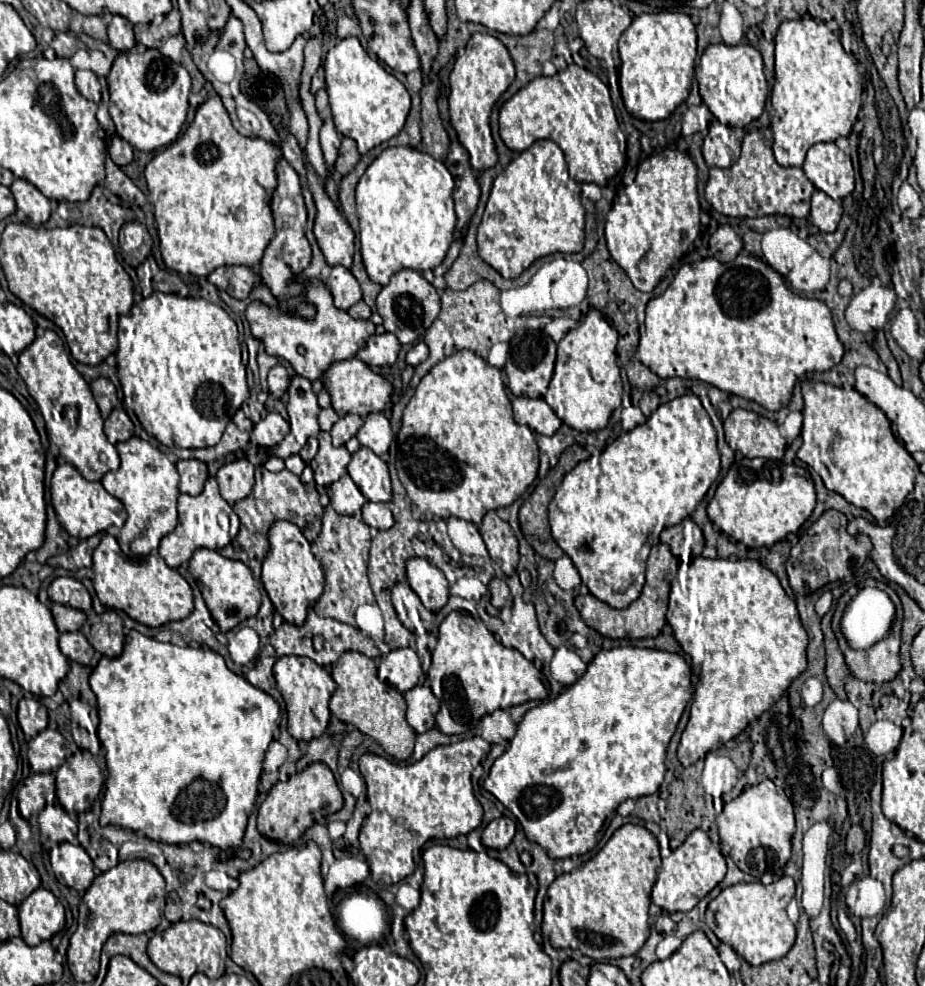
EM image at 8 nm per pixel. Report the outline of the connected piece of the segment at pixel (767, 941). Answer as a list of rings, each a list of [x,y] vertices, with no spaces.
[[[783,876],[769,886],[763,886],[761,882],[739,882],[723,888],[721,894],[709,902],[705,922],[715,936],[729,944],[745,962],[759,966],[785,956],[795,942],[795,926],[785,910],[793,896],[795,882],[789,876]]]

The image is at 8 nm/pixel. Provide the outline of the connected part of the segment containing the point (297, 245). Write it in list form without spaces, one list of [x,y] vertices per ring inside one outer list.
[[[285,158],[277,160],[275,172],[277,172],[277,190],[271,200],[271,210],[273,210],[273,218],[275,218],[275,238],[267,246],[265,256],[261,260],[261,280],[277,296],[277,300],[285,300],[285,306],[289,306],[291,310],[297,310],[297,314],[305,314],[305,318],[313,318],[313,306],[301,302],[301,298],[289,298],[289,288],[287,288],[291,276],[299,274],[311,262],[311,246],[305,238],[307,210],[303,204],[301,182],[299,182],[297,172],[287,164]]]

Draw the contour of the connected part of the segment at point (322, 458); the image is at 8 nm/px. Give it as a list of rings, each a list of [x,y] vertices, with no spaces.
[[[319,432],[319,452],[309,464],[315,474],[317,486],[331,486],[333,482],[337,482],[347,472],[349,460],[351,454],[345,446],[335,448],[331,444],[329,432]]]

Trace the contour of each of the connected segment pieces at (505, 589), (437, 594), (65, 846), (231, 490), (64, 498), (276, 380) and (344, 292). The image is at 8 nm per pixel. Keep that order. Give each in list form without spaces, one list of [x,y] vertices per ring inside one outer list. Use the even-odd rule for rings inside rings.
[[[493,578],[489,582],[489,594],[491,594],[491,604],[495,608],[503,608],[511,604],[511,594],[509,594],[509,586],[505,584],[503,578]]]
[[[409,558],[405,562],[405,576],[427,610],[437,612],[447,604],[449,582],[427,558]]]
[[[63,842],[51,850],[51,868],[65,886],[83,892],[95,878],[95,866],[89,854],[75,844]]]
[[[235,460],[219,468],[215,480],[219,484],[221,496],[233,506],[237,500],[243,500],[251,494],[253,488],[253,464],[249,460]]]
[[[59,464],[51,480],[51,504],[57,512],[61,526],[75,538],[89,538],[97,532],[105,532],[109,526],[121,528],[127,520],[127,512],[119,498],[111,496],[101,482],[85,480],[73,466]]]
[[[283,364],[273,366],[271,372],[269,372],[269,380],[267,380],[267,384],[269,384],[269,392],[271,392],[271,396],[281,398],[281,396],[287,392],[287,388],[289,388],[289,374],[287,374],[287,368],[285,368]]]
[[[333,266],[331,276],[325,282],[333,294],[335,306],[341,310],[349,310],[353,304],[361,300],[361,286],[345,266]]]

